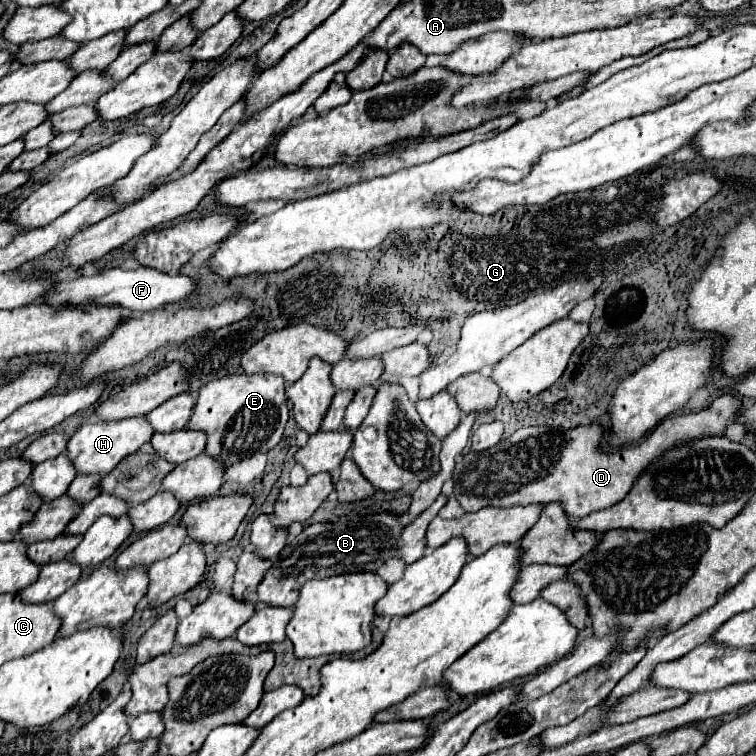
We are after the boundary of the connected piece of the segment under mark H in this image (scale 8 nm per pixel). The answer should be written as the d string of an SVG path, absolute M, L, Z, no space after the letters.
M129 417L123 421L93 421L83 425L67 445L69 459L73 461L77 473L89 475L89 473L99 473L107 475L109 471L115 469L115 465L129 453L135 453L141 445L149 443L153 437L153 427L149 427L149 421L145 417Z

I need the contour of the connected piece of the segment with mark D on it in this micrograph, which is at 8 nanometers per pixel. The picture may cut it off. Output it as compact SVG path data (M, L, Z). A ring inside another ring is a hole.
M723 395L715 399L707 409L701 409L697 413L677 415L663 419L653 433L643 439L637 445L625 445L619 451L601 451L601 439L603 429L599 425L587 425L587 427L575 427L575 429L563 429L563 427L521 427L517 429L509 441L499 443L491 449L479 451L479 453L465 453L459 457L455 471L453 471L453 495L463 507L465 513L475 513L483 507L513 507L513 505L547 505L559 501L563 505L563 511L567 517L581 519L593 511L601 511L607 507L613 507L619 503L629 489L633 487L633 481L639 477L639 473L659 455L669 451L669 447L675 447L677 443L685 443L685 439L697 439L703 435L715 435L725 433L725 429L735 421L735 413L741 409L741 401L735 395Z

